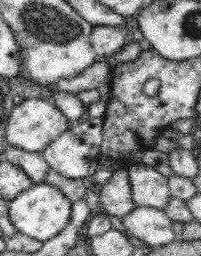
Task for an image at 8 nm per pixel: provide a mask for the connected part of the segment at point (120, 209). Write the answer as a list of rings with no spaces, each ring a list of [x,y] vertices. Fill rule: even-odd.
[[[127,169],[113,171],[111,178],[98,188],[98,208],[107,215],[122,219],[136,207]]]

